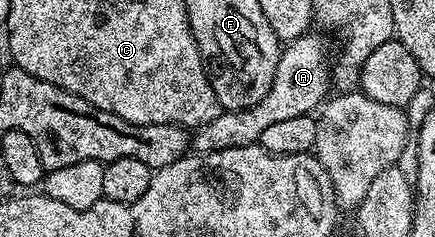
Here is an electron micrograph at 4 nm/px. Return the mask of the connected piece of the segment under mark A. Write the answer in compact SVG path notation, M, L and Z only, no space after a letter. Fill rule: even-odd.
M307 32L302 38L288 43L279 56L279 68L271 84L271 92L251 108L222 110L220 116L205 126L196 127L191 146L198 154L223 152L227 148L243 148L260 143L266 128L295 116L313 114L331 94L331 50L321 38Z

